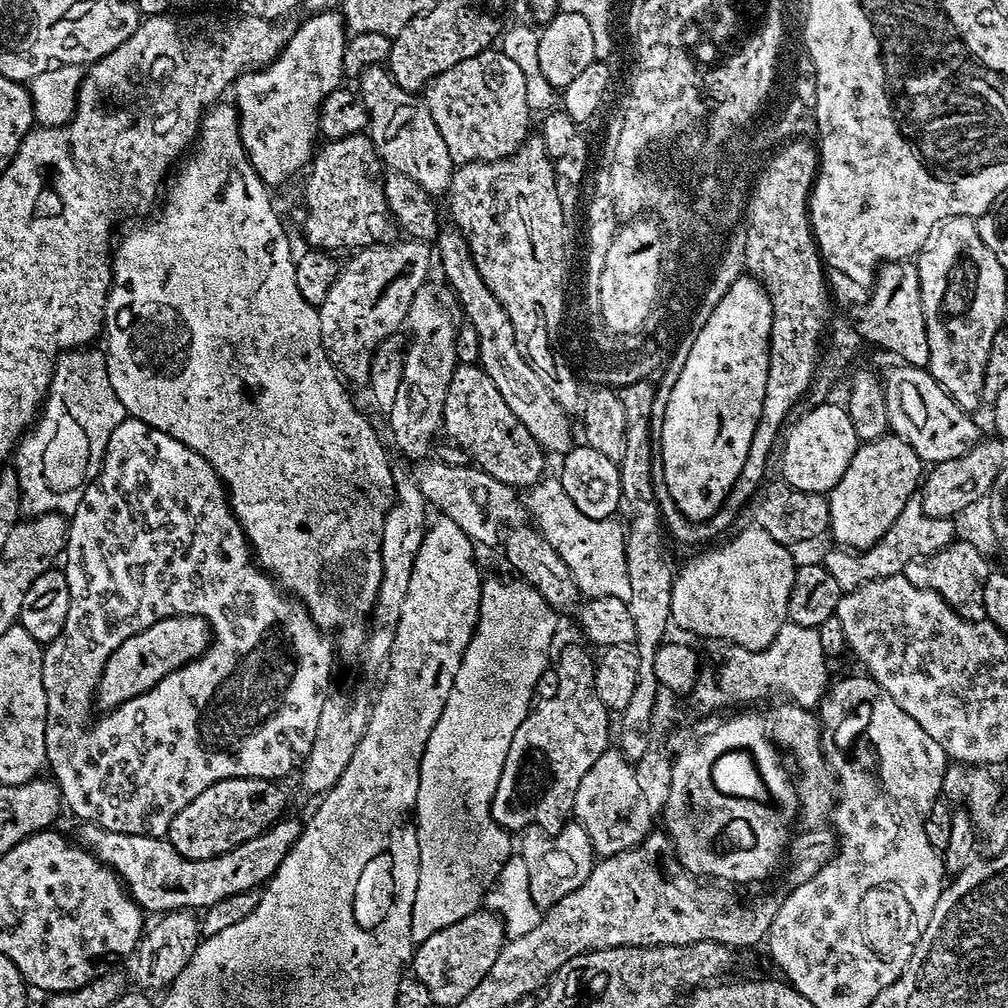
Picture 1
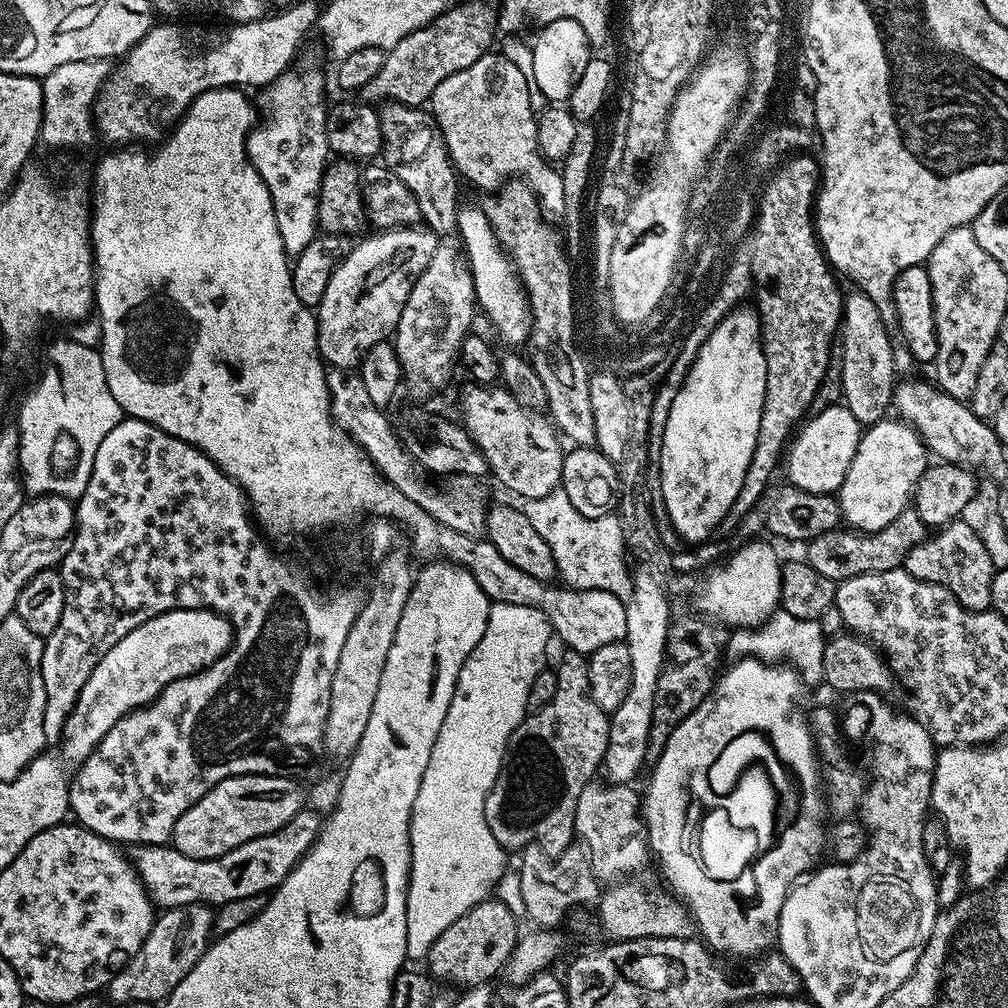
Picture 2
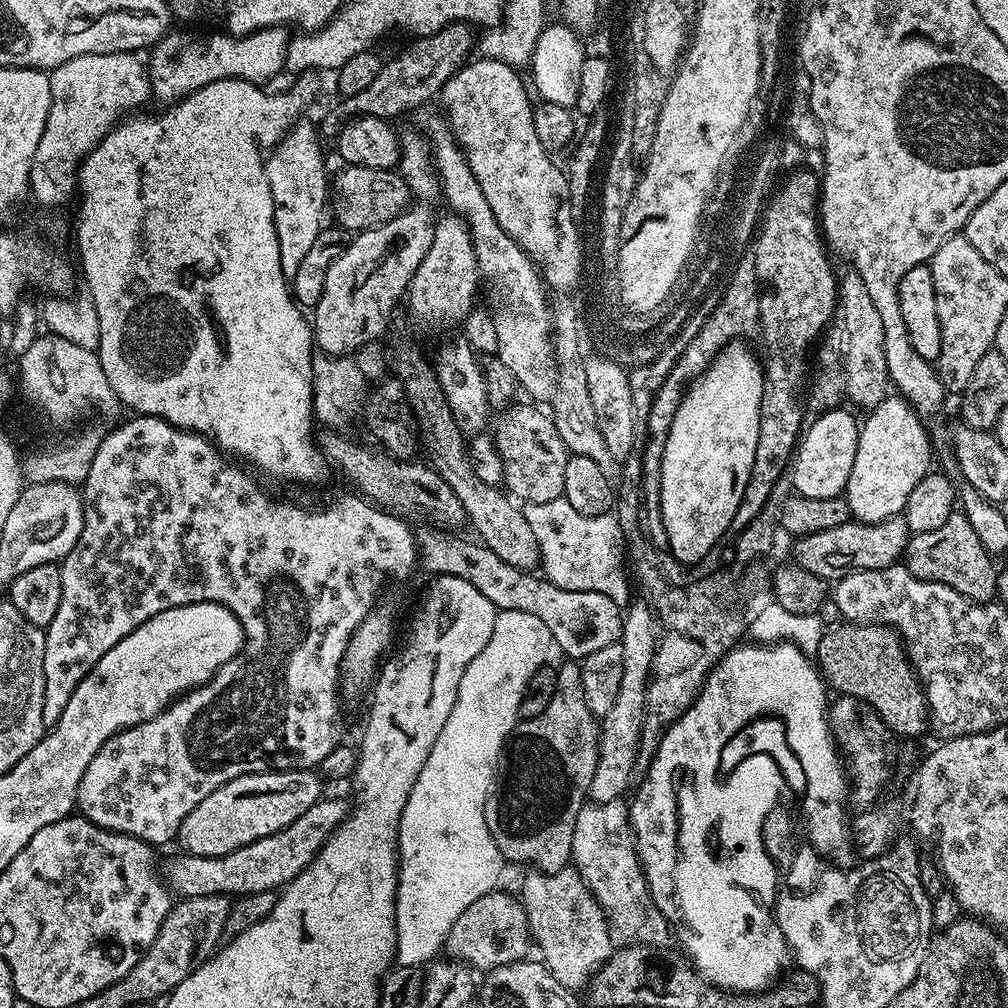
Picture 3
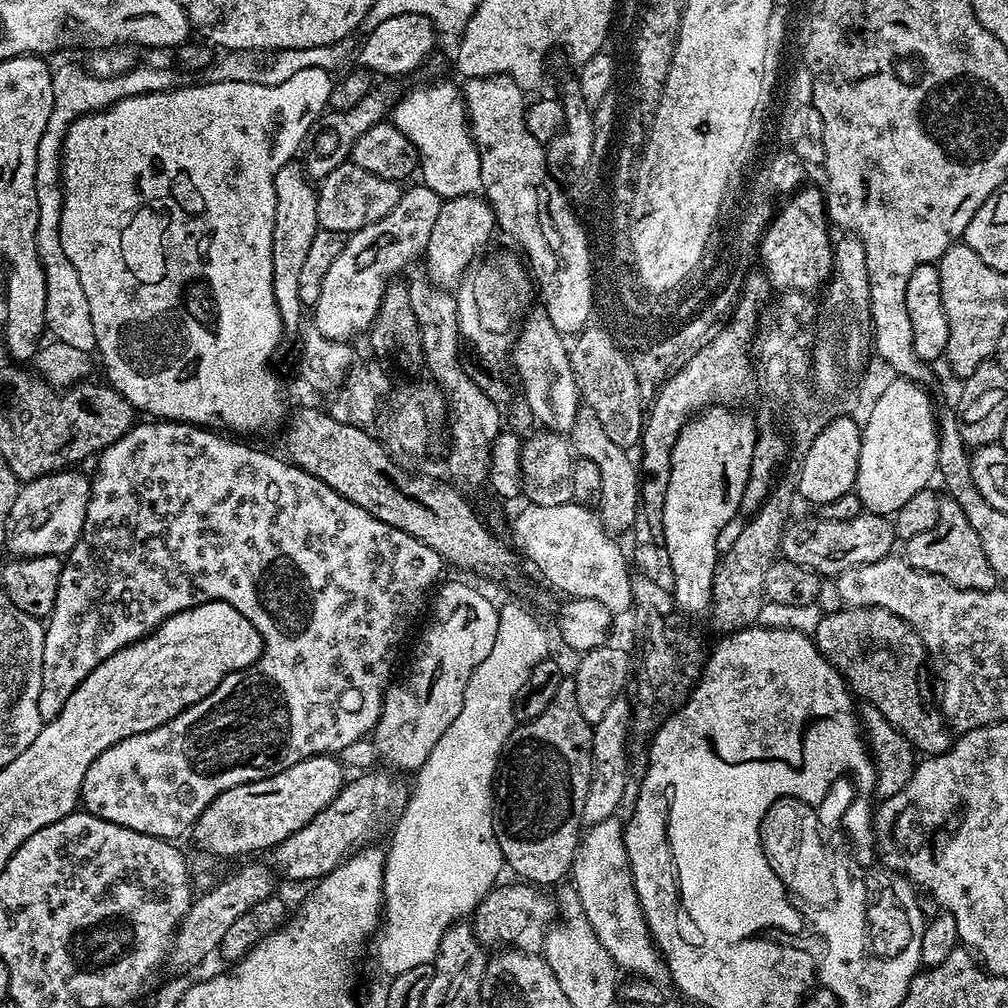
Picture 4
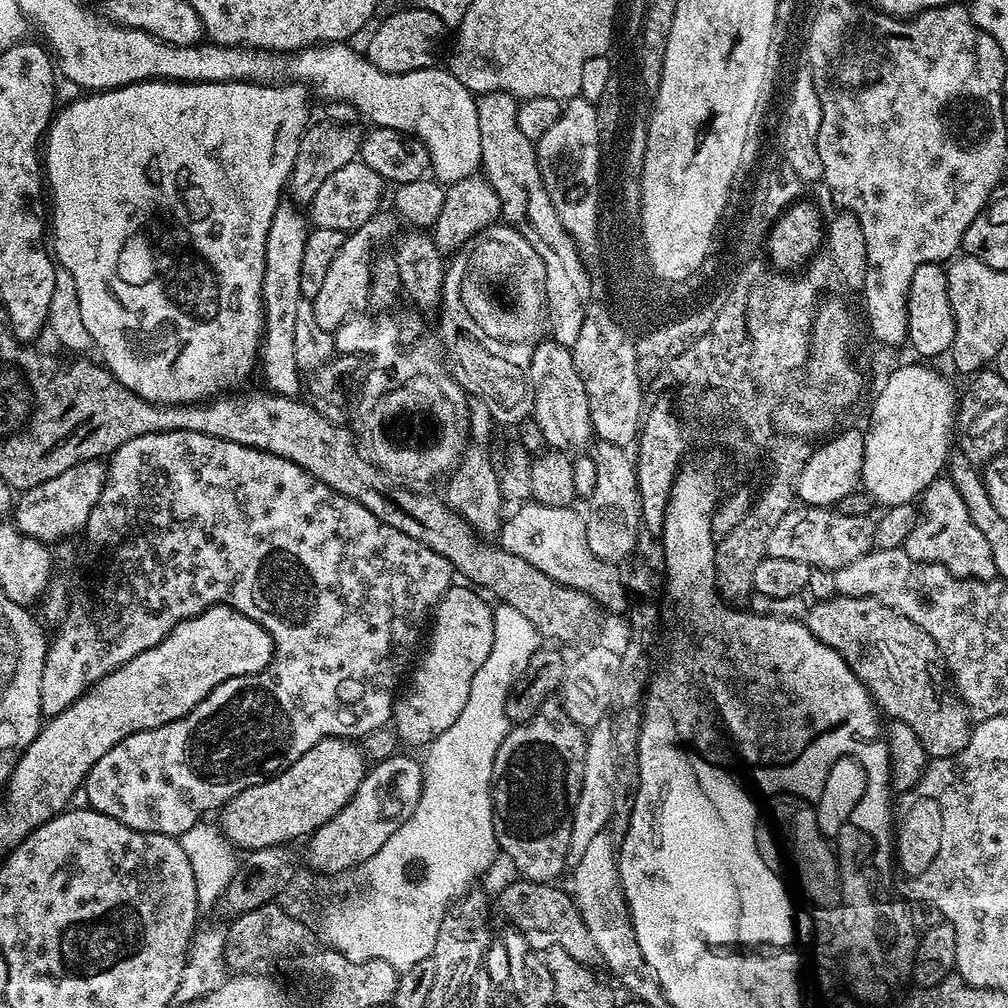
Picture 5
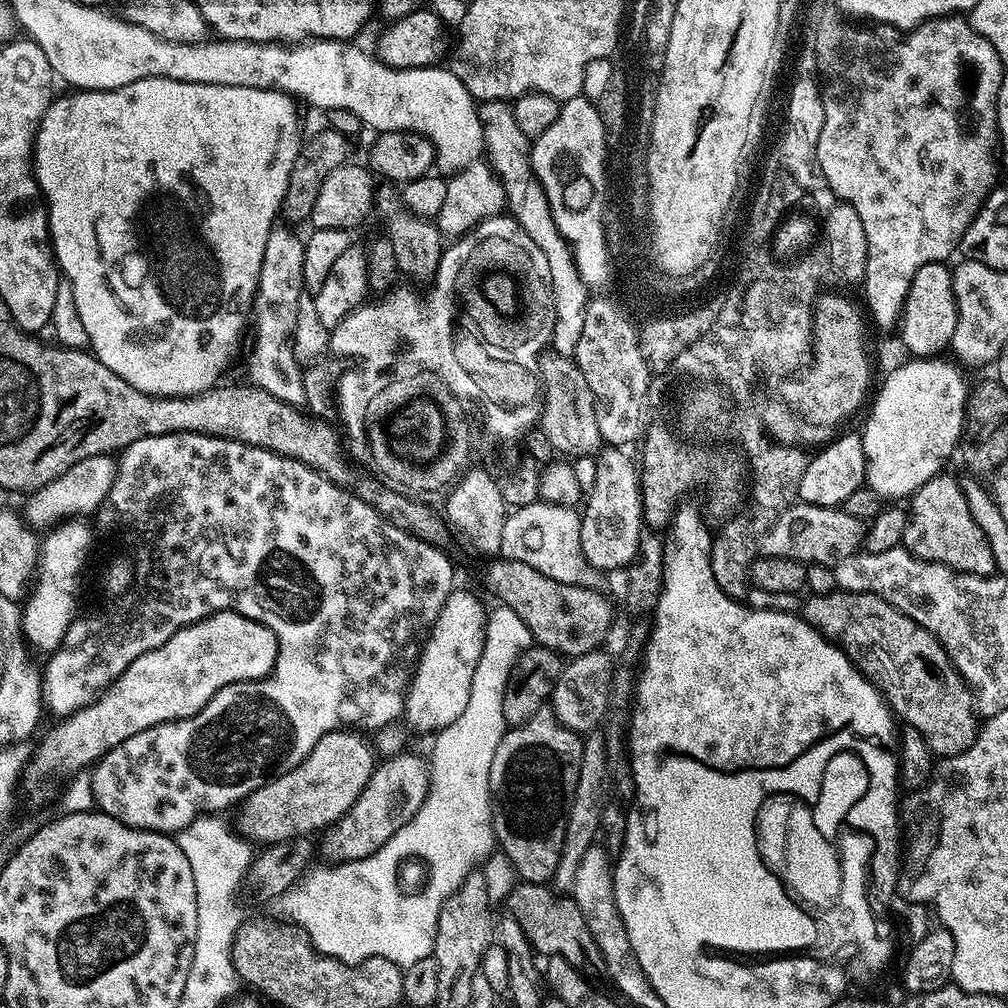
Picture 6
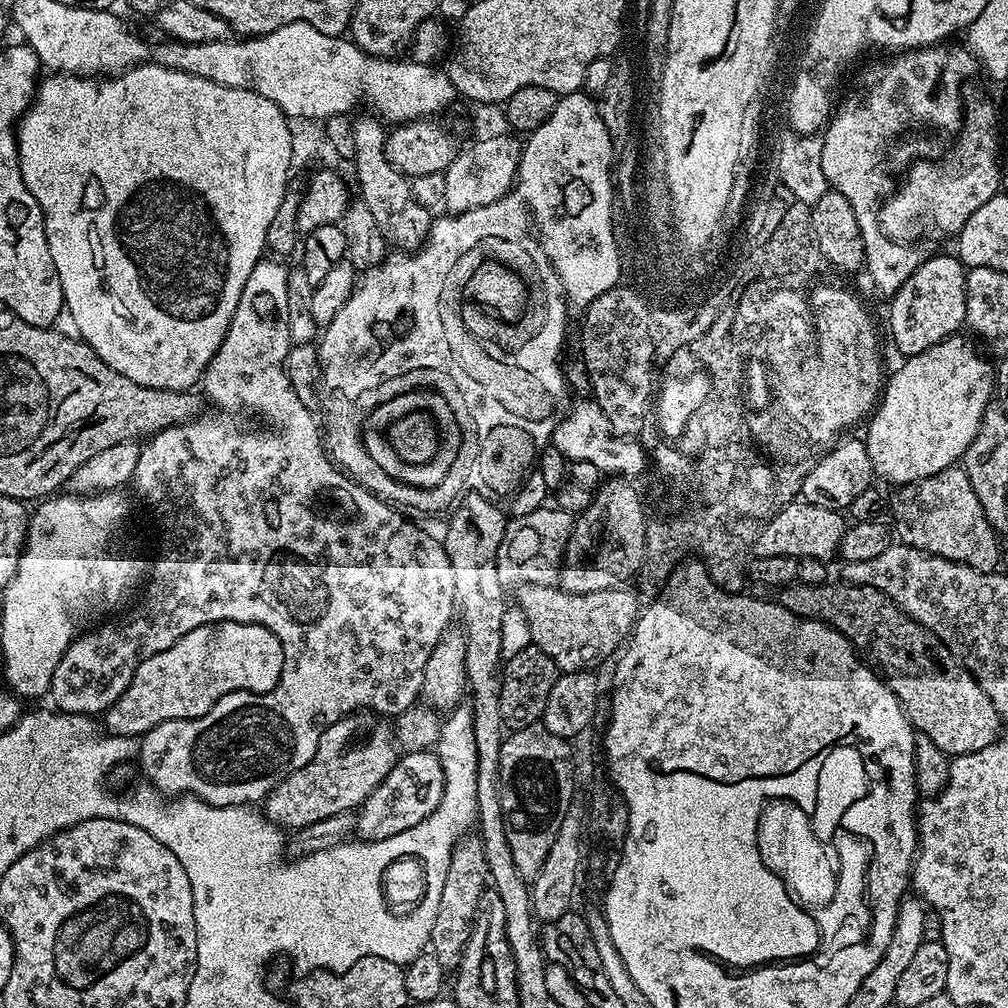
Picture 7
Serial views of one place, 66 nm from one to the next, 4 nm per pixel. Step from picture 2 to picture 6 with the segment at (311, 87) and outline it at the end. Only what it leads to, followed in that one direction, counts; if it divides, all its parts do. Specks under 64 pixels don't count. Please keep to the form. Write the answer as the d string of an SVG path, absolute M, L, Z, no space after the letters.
M276 226L266 238L266 254L250 305L250 328L256 331L256 337L252 340L252 353L248 356L247 379L255 387L272 394L274 398L293 406L300 406L305 403L305 373L300 372L301 361L294 358L292 335L294 317L298 314L298 298L300 293L305 291L302 278L304 240L291 236L287 231L291 232L287 227Z

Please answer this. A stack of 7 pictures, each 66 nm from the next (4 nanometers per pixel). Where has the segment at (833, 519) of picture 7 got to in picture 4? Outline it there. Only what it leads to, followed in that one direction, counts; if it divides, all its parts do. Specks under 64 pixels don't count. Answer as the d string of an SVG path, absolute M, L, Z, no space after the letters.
M864 510L860 516L842 522L823 520L819 514L795 520L784 526L779 555L790 562L798 562L798 566L814 570L822 578L835 578L854 566L878 562L893 555L892 544L897 543L895 523L876 512Z

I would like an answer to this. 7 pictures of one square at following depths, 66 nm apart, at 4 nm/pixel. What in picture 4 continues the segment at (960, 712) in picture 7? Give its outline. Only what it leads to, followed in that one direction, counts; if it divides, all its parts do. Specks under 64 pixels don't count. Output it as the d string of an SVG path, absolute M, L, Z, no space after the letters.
M844 606L838 610L837 613L826 613L821 615L820 621L818 622L818 626L814 633L814 639L816 641L816 648L840 672L844 681L848 684L849 689L851 689L851 691L855 693L855 695L859 697L863 703L873 704L876 706L878 710L882 712L882 717L886 718L886 721L890 722L891 726L900 731L902 735L910 741L912 747L915 748L917 753L923 754L925 757L937 756L938 754L945 752L947 748L952 747L954 736L953 733L946 727L944 713L940 711L935 699L931 700L930 697L924 696L924 691L928 688L928 676L924 673L924 660L926 664L924 644L920 641L920 635L914 631L914 629L911 628L905 620L898 618L898 614L890 614L890 610L886 610L885 608L849 608Z

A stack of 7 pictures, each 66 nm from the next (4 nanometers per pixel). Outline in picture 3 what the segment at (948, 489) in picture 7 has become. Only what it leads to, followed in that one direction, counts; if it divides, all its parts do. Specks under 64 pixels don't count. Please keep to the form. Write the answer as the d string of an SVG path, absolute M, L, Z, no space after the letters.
M954 514L946 518L945 524L938 530L917 532L909 539L902 557L903 563L920 580L929 580L950 586L950 590L958 590L975 604L991 604L997 599L996 578L997 565L992 565L993 553L978 542L978 534L974 534L974 526L962 514Z

